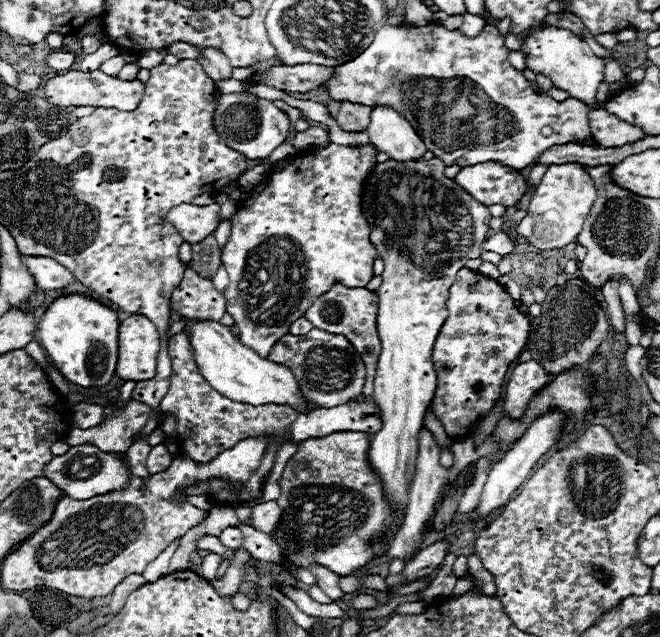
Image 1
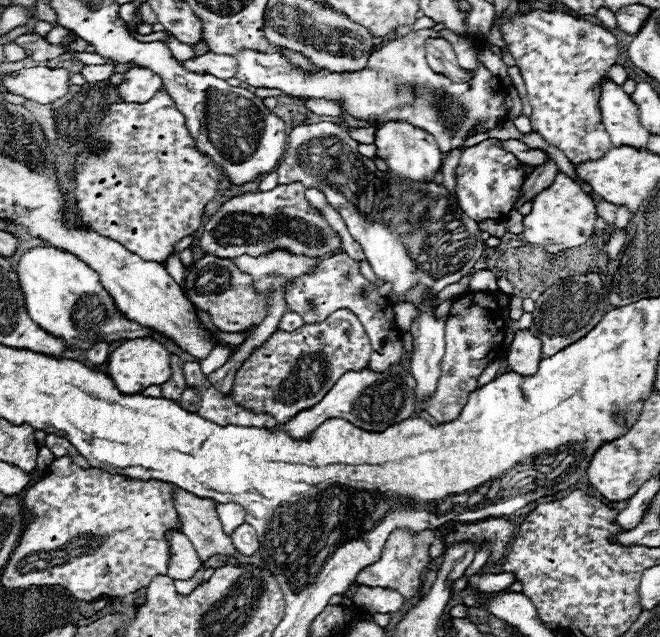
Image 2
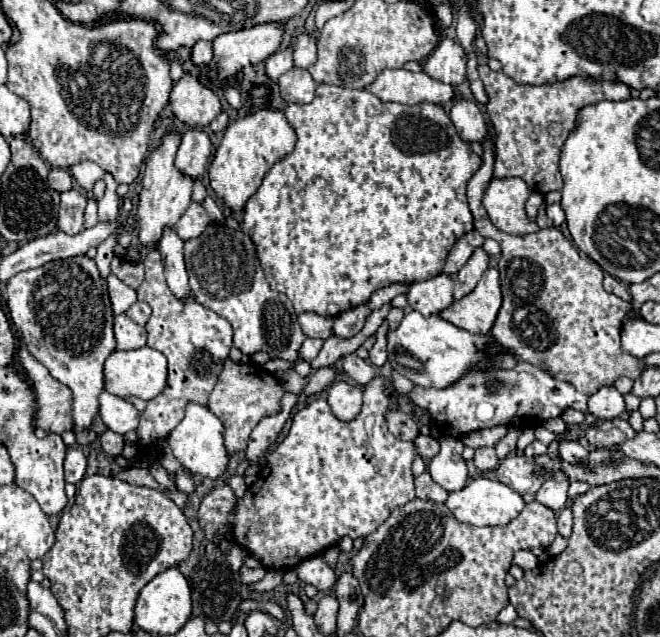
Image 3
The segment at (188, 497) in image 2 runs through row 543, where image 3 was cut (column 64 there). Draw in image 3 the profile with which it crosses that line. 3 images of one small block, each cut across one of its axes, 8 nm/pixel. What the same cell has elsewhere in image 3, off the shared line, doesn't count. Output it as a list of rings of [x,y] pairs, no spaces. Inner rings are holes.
[[[76,188],[66,190],[60,194],[60,216],[58,216],[58,228],[66,234],[78,234],[84,230],[84,208],[86,208],[86,196],[78,192]]]

